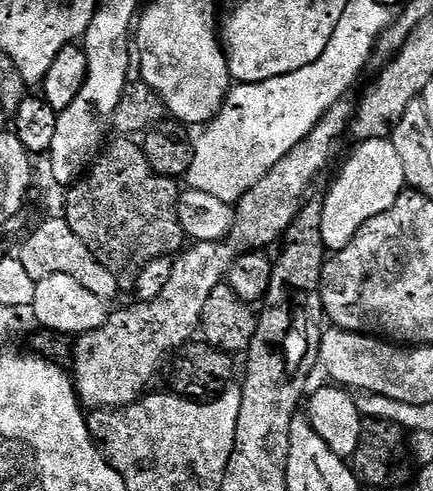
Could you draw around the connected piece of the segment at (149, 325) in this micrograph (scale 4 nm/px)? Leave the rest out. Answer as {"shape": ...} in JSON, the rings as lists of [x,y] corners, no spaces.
{"shape":[[[334,104],[322,116],[321,122],[305,137],[270,168],[269,174],[261,178],[253,190],[243,195],[235,206],[235,222],[233,230],[222,240],[213,242],[196,241],[175,260],[173,277],[169,278],[168,285],[155,299],[135,300],[134,303],[117,311],[110,311],[107,320],[97,330],[84,332],[76,340],[75,346],[75,372],[73,371],[73,383],[76,387],[76,395],[80,403],[89,410],[102,410],[105,408],[123,408],[134,404],[148,391],[148,388],[162,370],[167,355],[174,355],[185,348],[200,331],[203,314],[209,294],[230,275],[233,263],[237,258],[247,252],[260,251],[269,248],[269,245],[281,240],[291,228],[293,222],[300,214],[300,210],[312,197],[312,192],[317,179],[319,179],[334,160],[343,136],[346,137],[350,129],[350,121],[347,119],[347,110],[343,106]]]}

